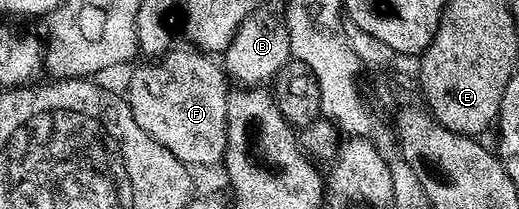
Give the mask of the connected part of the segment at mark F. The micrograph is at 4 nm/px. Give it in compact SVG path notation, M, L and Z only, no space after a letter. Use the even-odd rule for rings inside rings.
M172 49L154 61L155 68L136 67L125 95L133 118L145 134L149 134L178 160L188 166L203 164L207 158L221 160L227 152L227 116L229 80L226 71L212 61L210 55L197 50Z

